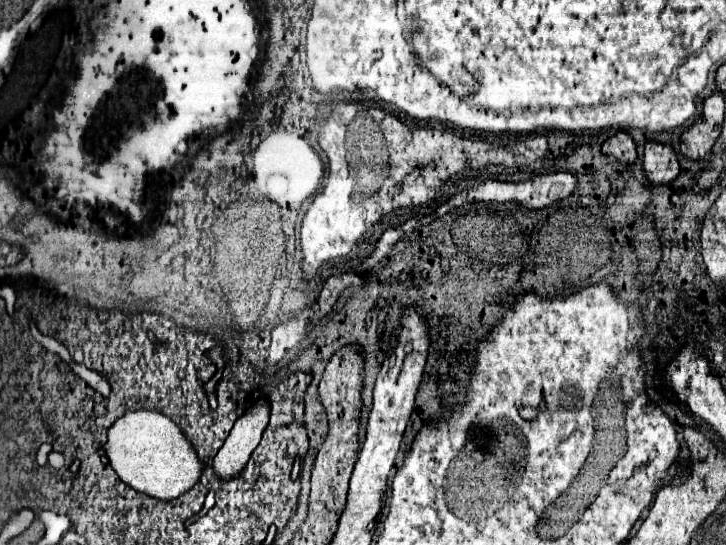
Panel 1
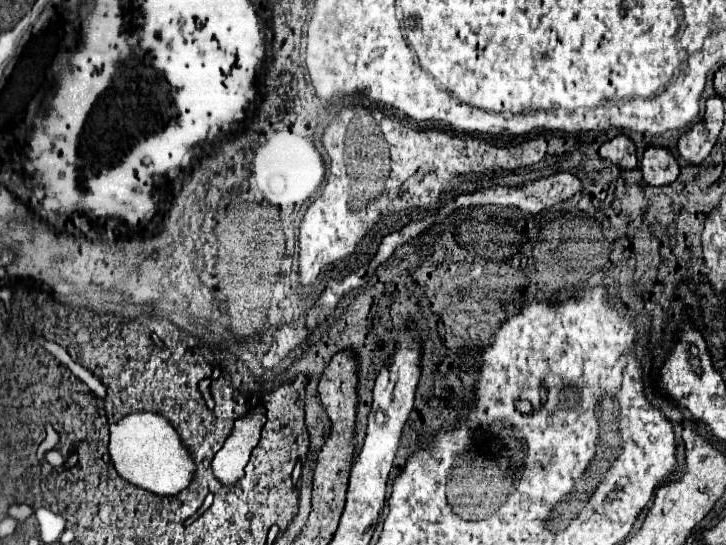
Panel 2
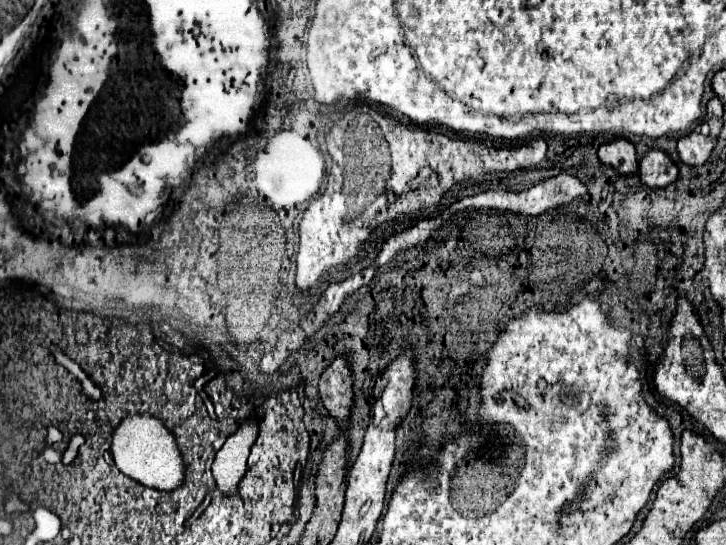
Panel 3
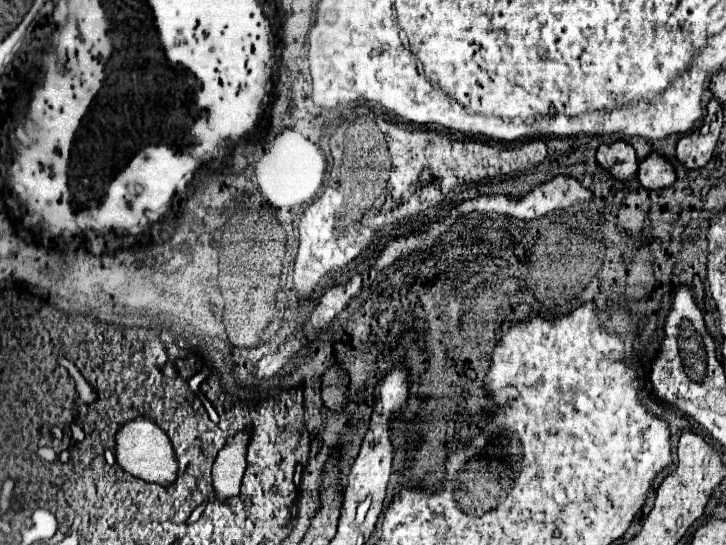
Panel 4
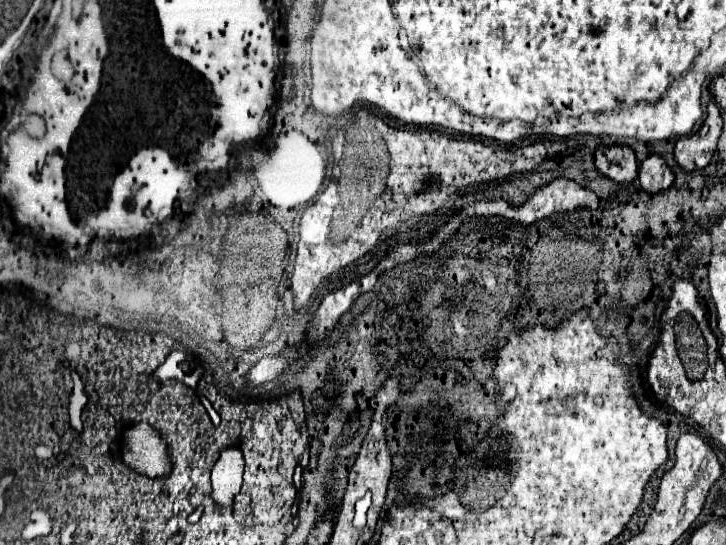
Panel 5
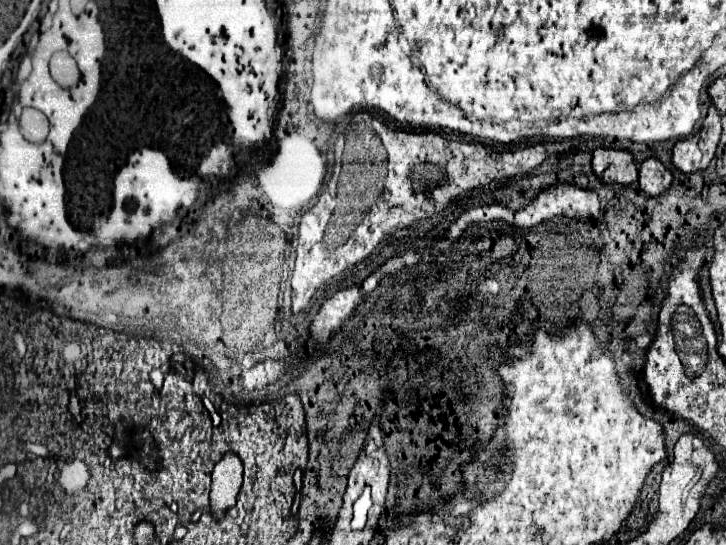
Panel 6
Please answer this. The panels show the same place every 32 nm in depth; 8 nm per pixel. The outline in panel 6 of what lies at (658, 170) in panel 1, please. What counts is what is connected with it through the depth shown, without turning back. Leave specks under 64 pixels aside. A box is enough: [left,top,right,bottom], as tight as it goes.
[640,158,672,196]

